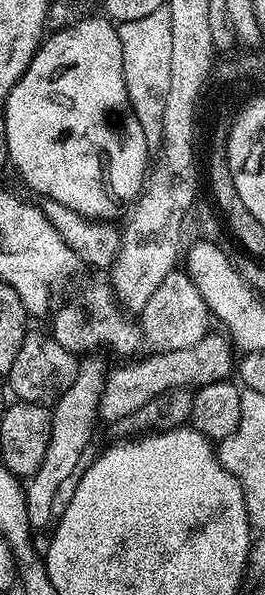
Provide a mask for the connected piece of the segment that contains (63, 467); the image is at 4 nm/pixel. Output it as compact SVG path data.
M100 357L80 359L78 377L74 385L70 385L70 389L66 389L66 393L62 393L51 408L50 445L46 445L46 457L42 457L42 465L29 478L25 488L27 519L33 530L40 531L51 524L54 517L54 495L61 482L81 466L80 458L92 439L92 430L95 429L96 423L98 424L100 398L110 367L96 358Z

